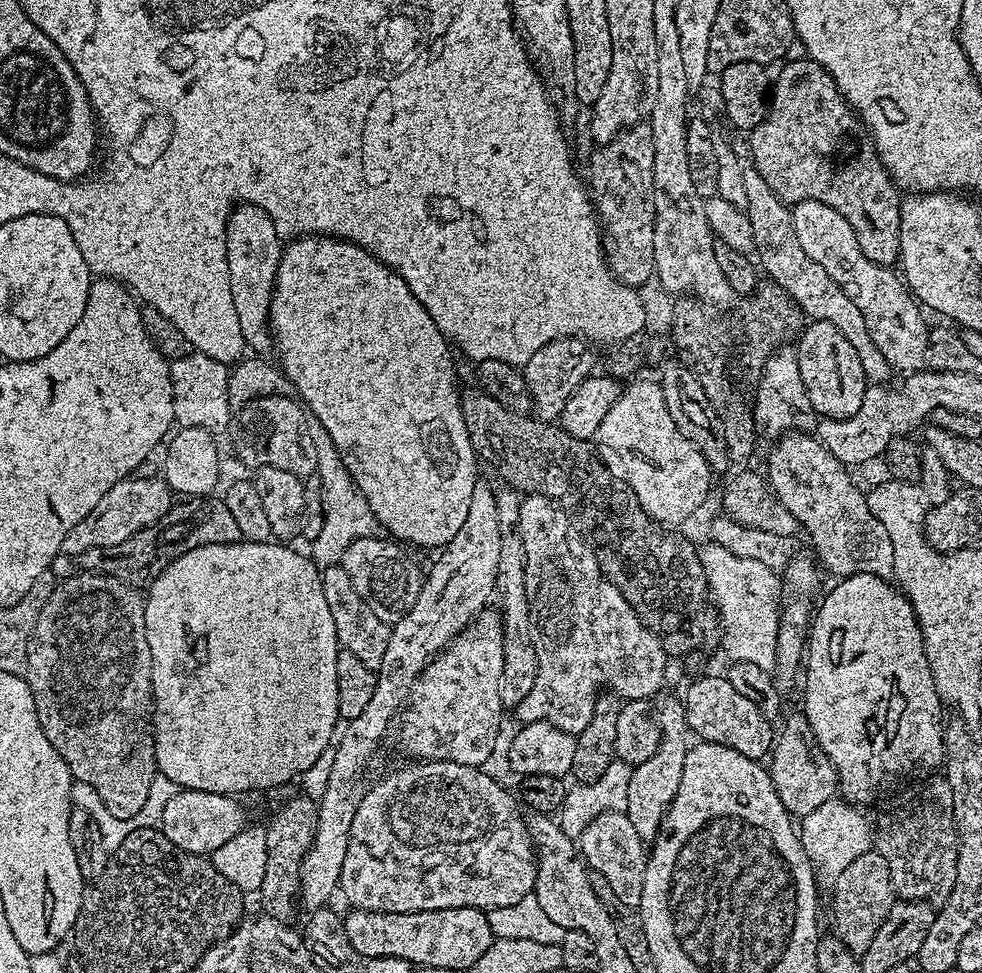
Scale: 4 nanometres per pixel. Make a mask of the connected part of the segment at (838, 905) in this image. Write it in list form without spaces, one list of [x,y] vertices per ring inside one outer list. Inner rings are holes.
[[[875,850],[862,854],[851,866],[846,866],[842,874],[838,874],[830,886],[830,892],[835,936],[856,957],[866,954],[866,950],[870,950],[870,942],[874,942],[874,934],[878,934],[882,922],[886,922],[894,903],[890,866],[886,866],[886,858],[882,858],[882,854]]]

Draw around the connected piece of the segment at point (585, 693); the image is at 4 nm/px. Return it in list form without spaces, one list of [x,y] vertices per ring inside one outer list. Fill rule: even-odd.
[[[528,494],[521,499],[520,513],[514,527],[520,533],[524,547],[526,598],[532,623],[532,645],[538,658],[534,690],[530,690],[530,694],[526,694],[526,698],[522,698],[514,710],[514,716],[520,719],[519,723],[526,725],[545,720],[563,732],[579,734],[590,726],[596,698],[604,689],[615,692],[624,702],[651,701],[664,684],[664,675],[670,663],[668,651],[640,621],[638,614],[634,614],[630,602],[626,602],[626,598],[622,598],[622,594],[604,577],[592,549],[572,527],[568,515],[550,498]]]

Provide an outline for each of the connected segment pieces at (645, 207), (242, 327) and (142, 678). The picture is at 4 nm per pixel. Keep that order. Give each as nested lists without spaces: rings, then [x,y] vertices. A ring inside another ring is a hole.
[[[647,123],[636,124],[616,139],[597,147],[592,161],[588,164],[586,184],[591,199],[601,213],[609,212],[612,217],[606,224],[606,232],[612,235],[613,252],[607,253],[608,267],[613,276],[626,277],[627,283],[640,286],[644,276],[654,272],[654,190],[652,171],[654,170],[654,142],[652,130]],[[620,216],[620,220],[618,217]],[[629,264],[629,268],[627,268]]]
[[[237,204],[226,222],[226,266],[228,267],[228,292],[238,314],[238,336],[245,340],[256,354],[264,354],[273,347],[272,333],[268,327],[268,311],[272,301],[272,287],[278,274],[282,238],[274,230],[274,222],[266,210],[253,204]]]
[[[83,572],[80,576],[71,576],[69,580],[61,580],[50,594],[46,606],[38,614],[38,622],[32,631],[32,640],[28,644],[28,675],[26,677],[34,706],[38,714],[38,722],[42,726],[42,734],[50,738],[50,746],[62,754],[62,762],[70,770],[73,781],[86,782],[86,786],[94,789],[94,794],[102,798],[102,806],[114,814],[114,818],[131,820],[139,817],[139,812],[148,804],[152,796],[152,783],[158,780],[156,766],[156,734],[154,731],[154,709],[152,707],[152,659],[150,658],[150,642],[146,642],[146,618],[144,617],[145,597],[137,589],[115,580],[113,576],[104,576],[100,572]]]

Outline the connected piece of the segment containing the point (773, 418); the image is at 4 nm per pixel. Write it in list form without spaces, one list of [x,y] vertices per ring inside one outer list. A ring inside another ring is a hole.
[[[781,346],[763,361],[764,373],[760,376],[760,385],[756,388],[756,404],[754,400],[754,420],[761,429],[764,428],[779,438],[790,432],[811,433],[817,427],[818,417],[810,402],[810,394],[806,394],[806,386],[802,382],[802,370],[798,370],[798,354],[795,347]]]

